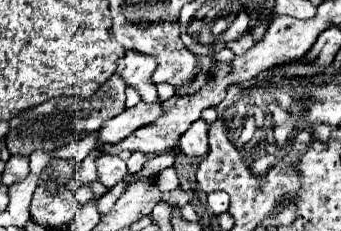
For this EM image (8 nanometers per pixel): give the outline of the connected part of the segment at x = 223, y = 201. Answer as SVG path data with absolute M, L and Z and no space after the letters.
M211 192L207 196L207 204L215 214L223 214L229 210L229 194L227 192Z

